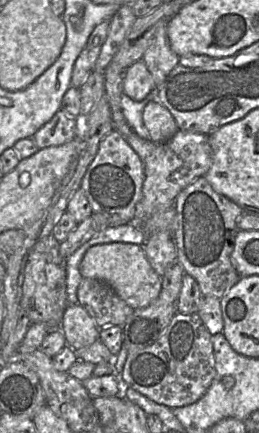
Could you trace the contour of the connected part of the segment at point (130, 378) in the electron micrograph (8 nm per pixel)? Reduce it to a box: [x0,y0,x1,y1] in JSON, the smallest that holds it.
[120,312,216,408]

